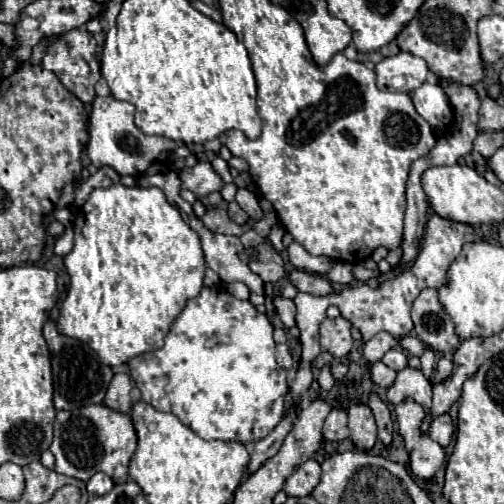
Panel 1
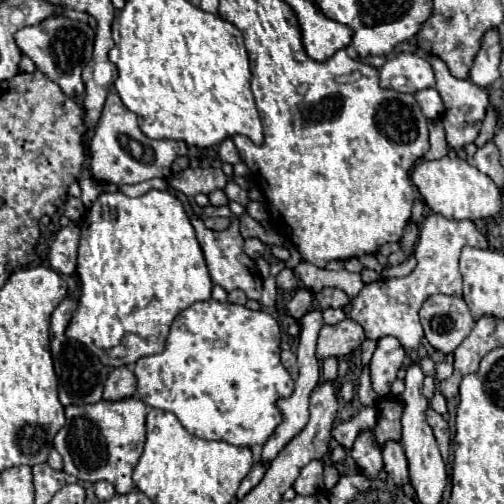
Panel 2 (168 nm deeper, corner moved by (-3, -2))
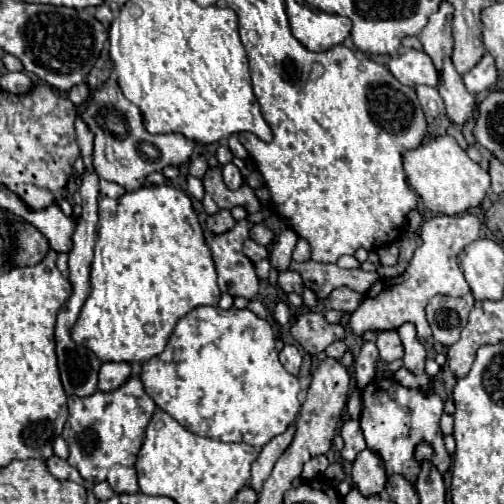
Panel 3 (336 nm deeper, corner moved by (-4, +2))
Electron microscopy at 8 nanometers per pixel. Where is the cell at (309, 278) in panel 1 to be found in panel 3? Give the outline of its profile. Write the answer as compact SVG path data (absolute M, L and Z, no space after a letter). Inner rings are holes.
M338 287L334 289L328 299L324 299L326 309L338 309L338 311L348 311L352 313L362 301L362 295L356 291L350 291L348 287Z

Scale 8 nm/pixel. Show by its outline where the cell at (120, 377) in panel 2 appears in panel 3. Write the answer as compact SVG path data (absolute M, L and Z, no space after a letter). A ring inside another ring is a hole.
M104 363L100 369L100 391L114 391L120 385L124 385L132 375L132 369L128 363Z

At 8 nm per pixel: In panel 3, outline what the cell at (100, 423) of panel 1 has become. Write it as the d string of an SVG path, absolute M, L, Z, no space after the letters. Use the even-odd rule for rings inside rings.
M130 377L120 389L110 393L96 391L90 397L68 397L70 415L62 431L62 437L70 447L68 463L72 463L86 481L106 481L116 493L136 493L138 481L134 463L154 409L156 405L146 395L138 377Z

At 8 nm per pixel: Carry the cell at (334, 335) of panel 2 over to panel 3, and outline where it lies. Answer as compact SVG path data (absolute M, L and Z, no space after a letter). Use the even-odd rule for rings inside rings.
M304 313L292 327L294 339L306 353L322 353L330 343L344 339L344 327L340 323L328 323L320 313Z

